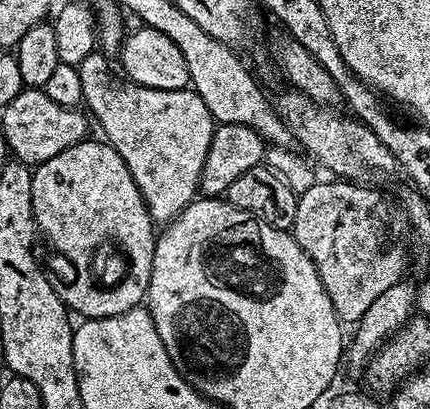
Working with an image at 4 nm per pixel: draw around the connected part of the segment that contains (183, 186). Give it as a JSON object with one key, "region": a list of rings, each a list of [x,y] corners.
{"region":[[[96,50],[76,67],[79,82],[83,85],[84,106],[95,123],[97,118],[97,123],[105,134],[102,136],[117,150],[119,157],[123,157],[127,169],[131,169],[131,177],[135,177],[135,185],[139,185],[139,193],[149,206],[149,216],[153,218],[154,224],[168,225],[187,204],[198,198],[203,163],[207,161],[207,151],[211,149],[215,126],[213,114],[207,105],[203,105],[203,97],[199,97],[196,91],[141,87],[138,83],[130,83],[116,70],[113,72],[108,61],[110,60],[100,50]]]}

